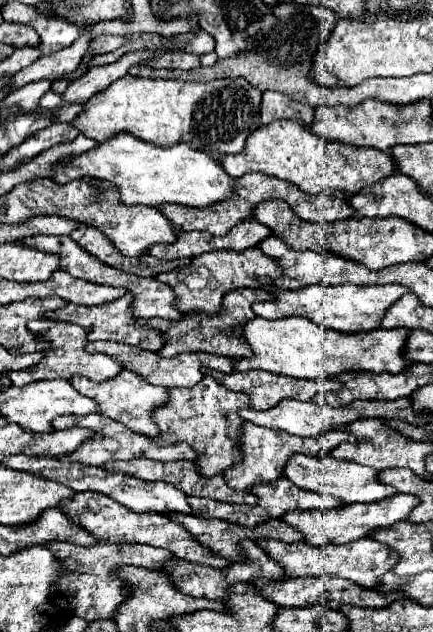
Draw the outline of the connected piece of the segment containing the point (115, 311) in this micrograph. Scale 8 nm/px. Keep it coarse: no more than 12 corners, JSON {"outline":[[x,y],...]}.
{"outline":[[132,294],[98,304],[66,304],[48,320],[78,324],[88,342],[112,340],[158,352],[160,330],[136,326]]}

